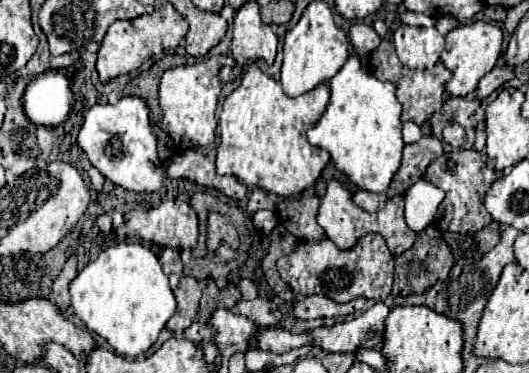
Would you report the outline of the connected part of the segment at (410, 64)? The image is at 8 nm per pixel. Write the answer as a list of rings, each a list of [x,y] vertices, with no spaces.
[[[401,24],[395,34],[395,50],[401,64],[413,70],[433,68],[445,50],[445,38],[437,28],[417,28]]]

